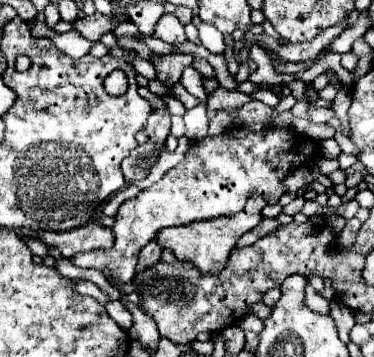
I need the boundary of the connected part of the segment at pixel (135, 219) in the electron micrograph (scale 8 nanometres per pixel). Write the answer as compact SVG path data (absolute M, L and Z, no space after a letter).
M231 128L219 136L213 138L203 138L203 140L195 140L191 144L191 148L187 150L185 158L179 162L179 166L175 166L173 170L169 170L157 184L153 184L151 188L145 188L139 196L123 202L115 214L115 224L111 226L113 234L115 234L115 244L111 248L105 250L93 250L93 252L85 252L85 254L77 254L73 256L73 264L79 268L95 268L95 270L109 270L111 276L115 278L117 284L127 284L133 280L135 276L135 264L137 264L137 254L139 250L149 244L157 230L161 228L169 228L169 226L181 226L181 224L191 224L195 220L207 220L207 218L219 218L219 216L231 216L235 212L241 210L241 206L245 204L245 200L249 198L249 194L257 192L261 196L265 196L265 200L269 204L275 204L279 200L279 196L285 192L281 180L295 168L301 166L305 162L311 162L315 158L315 154L319 152L319 146L315 140L307 138L307 136L299 136L297 132L281 132L281 130L267 130L267 132L249 132L245 128Z

